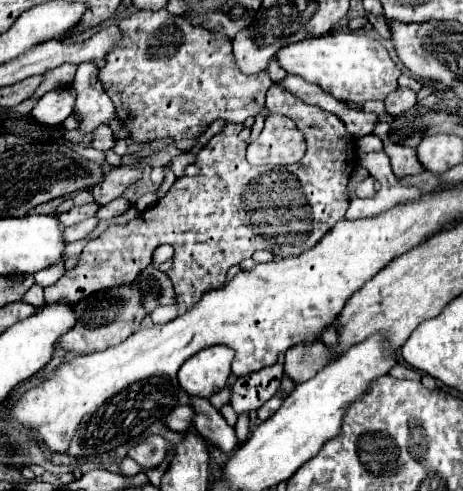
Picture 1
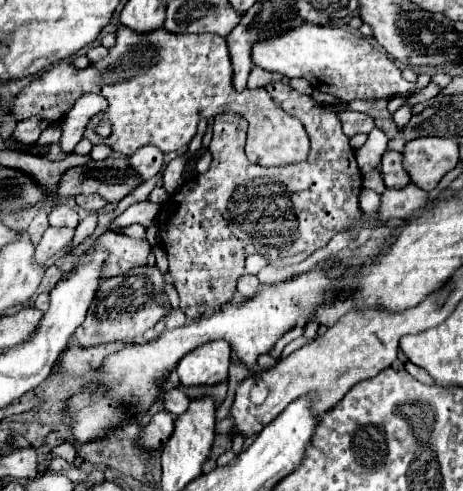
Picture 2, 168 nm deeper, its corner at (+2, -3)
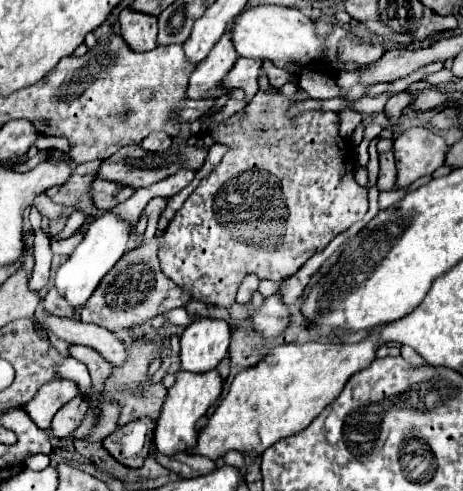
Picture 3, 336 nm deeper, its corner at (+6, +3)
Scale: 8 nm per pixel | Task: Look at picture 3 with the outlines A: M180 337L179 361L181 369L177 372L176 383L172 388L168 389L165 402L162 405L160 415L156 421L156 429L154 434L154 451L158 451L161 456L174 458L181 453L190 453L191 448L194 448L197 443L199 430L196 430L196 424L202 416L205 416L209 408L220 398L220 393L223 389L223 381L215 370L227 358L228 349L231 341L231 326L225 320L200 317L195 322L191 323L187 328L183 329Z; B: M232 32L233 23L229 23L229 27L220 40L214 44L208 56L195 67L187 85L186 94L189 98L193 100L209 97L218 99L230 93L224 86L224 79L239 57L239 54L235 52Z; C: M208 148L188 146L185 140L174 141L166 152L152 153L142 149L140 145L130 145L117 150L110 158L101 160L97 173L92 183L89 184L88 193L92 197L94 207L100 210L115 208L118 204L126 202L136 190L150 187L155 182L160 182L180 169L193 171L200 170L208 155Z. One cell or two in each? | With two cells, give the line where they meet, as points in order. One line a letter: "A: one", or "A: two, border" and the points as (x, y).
A: two, border (180, 369), (193, 373), (201, 373), (210, 369), (214, 370)
B: one
C: two, border (95, 177), (127, 184), (134, 191)

